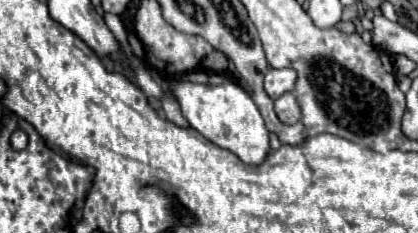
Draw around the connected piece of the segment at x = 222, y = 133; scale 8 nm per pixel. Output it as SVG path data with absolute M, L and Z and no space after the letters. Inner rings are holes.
M167 80L167 84L173 84L183 116L197 132L201 132L201 136L219 148L229 148L229 152L233 152L245 164L261 164L261 160L269 156L269 130L265 128L253 98L239 84L225 82L219 86L207 86L179 80Z

